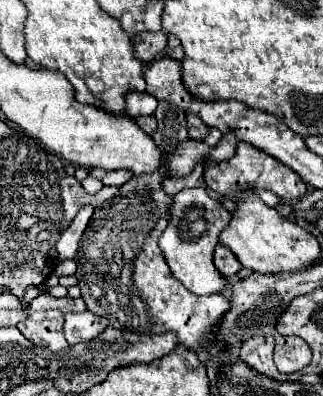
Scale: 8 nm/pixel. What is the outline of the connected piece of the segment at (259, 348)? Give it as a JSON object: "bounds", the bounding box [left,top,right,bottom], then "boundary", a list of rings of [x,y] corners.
{"bounds":[240,336,296,380],"boundary":[[[270,336],[250,338],[240,348],[240,358],[246,364],[254,366],[258,372],[262,372],[274,380],[296,380],[296,378],[292,378],[292,374],[278,372],[278,368],[274,368],[272,356],[274,356],[274,338],[270,338]]]}

